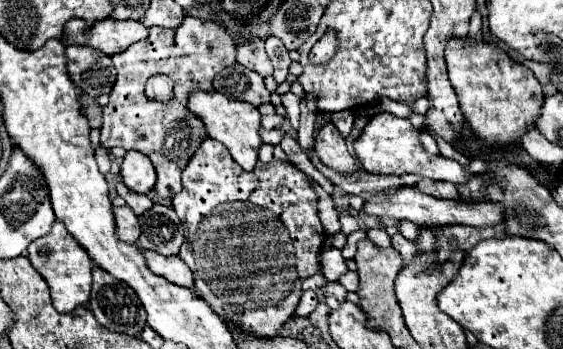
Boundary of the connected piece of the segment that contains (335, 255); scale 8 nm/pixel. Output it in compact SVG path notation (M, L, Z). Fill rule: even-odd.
M332 247L332 251L326 251L322 255L320 263L322 263L322 271L324 271L326 281L336 281L338 277L342 277L348 271L346 259L342 257L342 251L334 249L334 247Z

